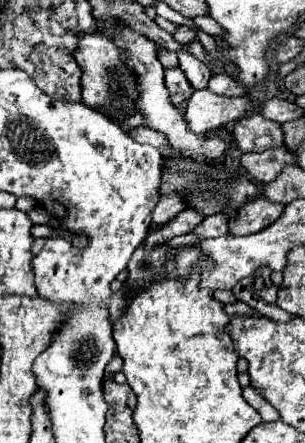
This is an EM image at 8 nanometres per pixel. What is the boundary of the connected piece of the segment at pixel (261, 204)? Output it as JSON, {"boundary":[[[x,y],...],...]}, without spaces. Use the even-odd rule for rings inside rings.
{"boundary":[[[263,195],[255,197],[239,209],[237,219],[229,223],[229,231],[233,235],[257,233],[257,231],[269,227],[273,221],[277,221],[281,217],[283,209],[285,209],[285,205],[273,203]]]}

